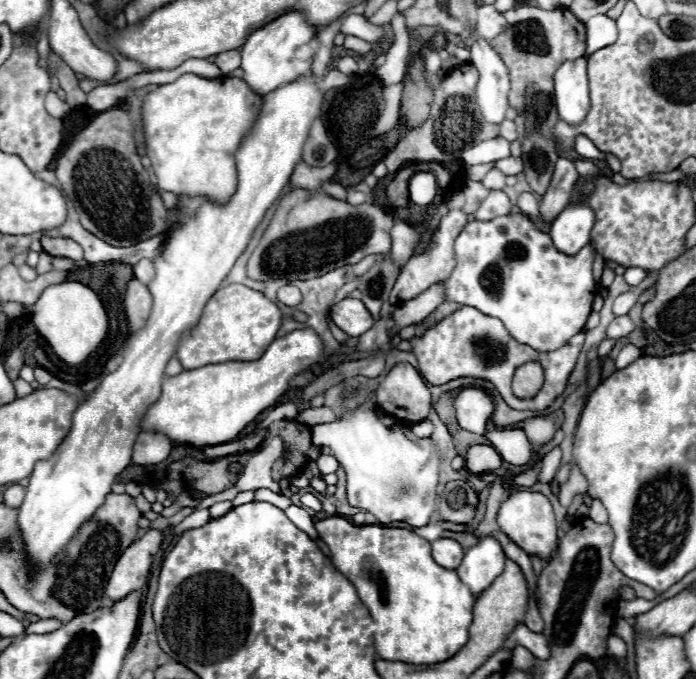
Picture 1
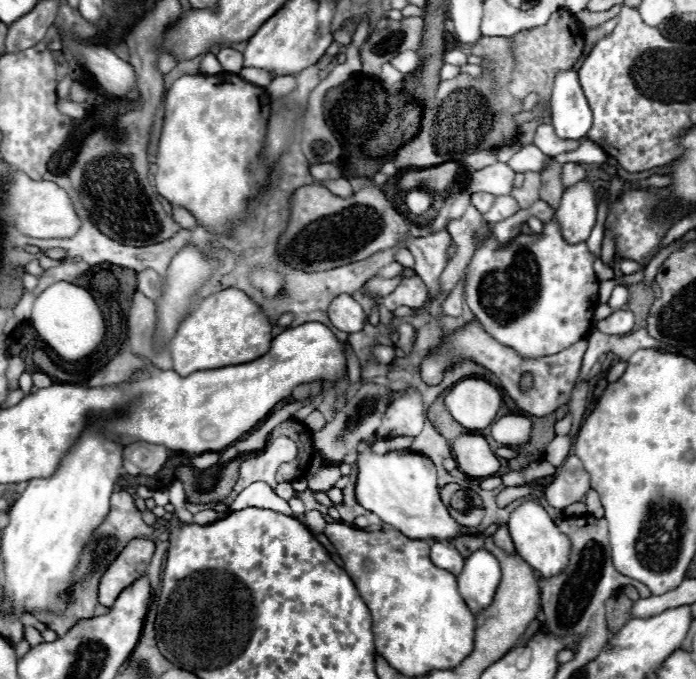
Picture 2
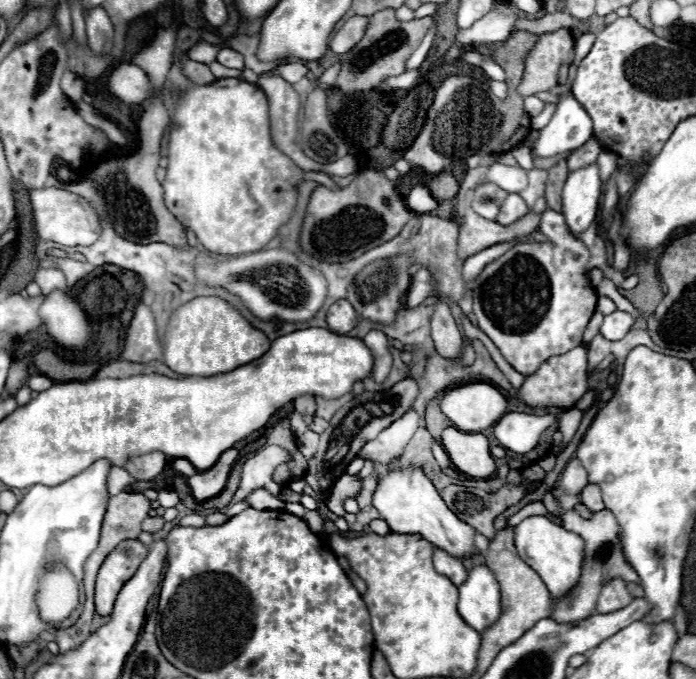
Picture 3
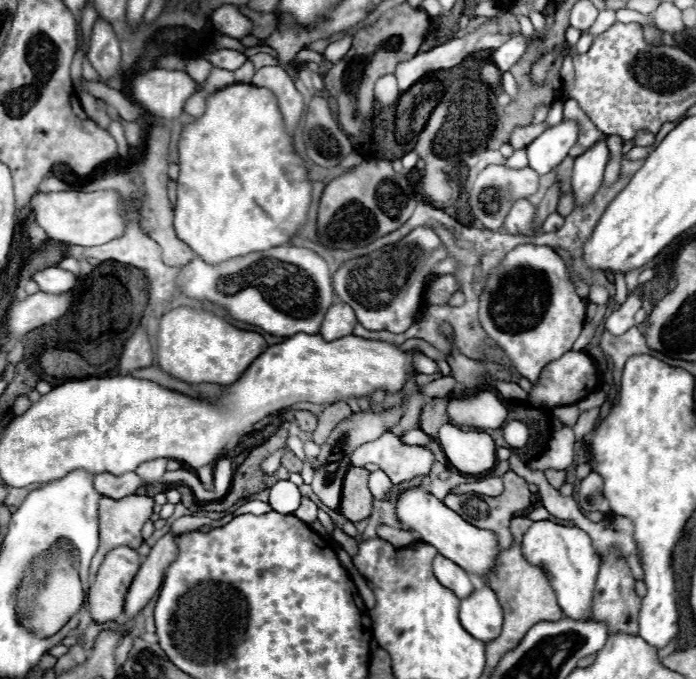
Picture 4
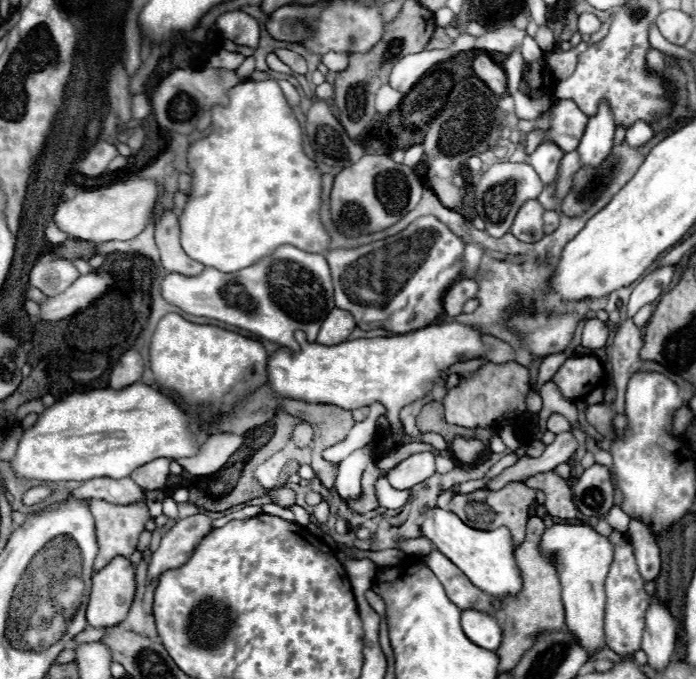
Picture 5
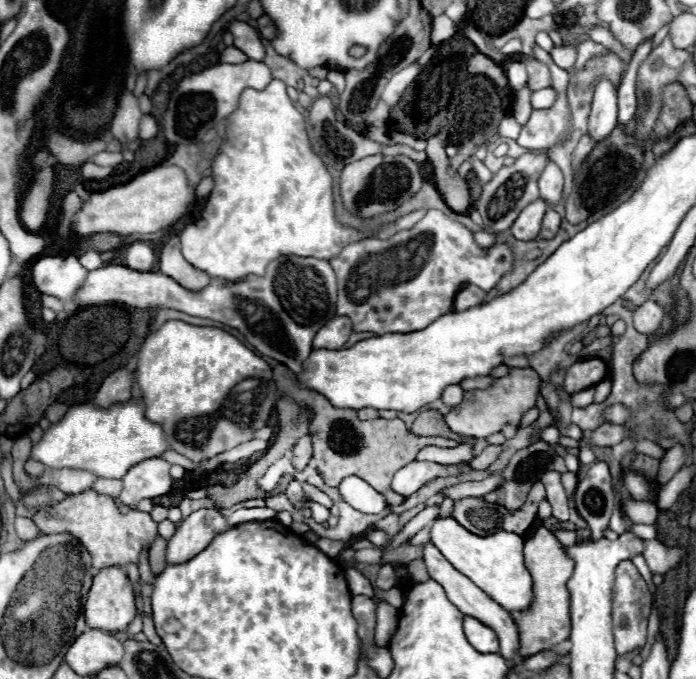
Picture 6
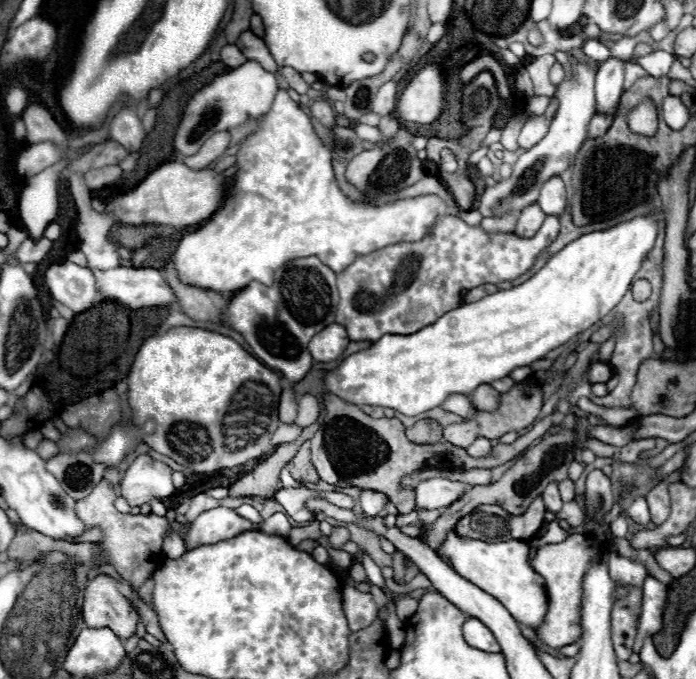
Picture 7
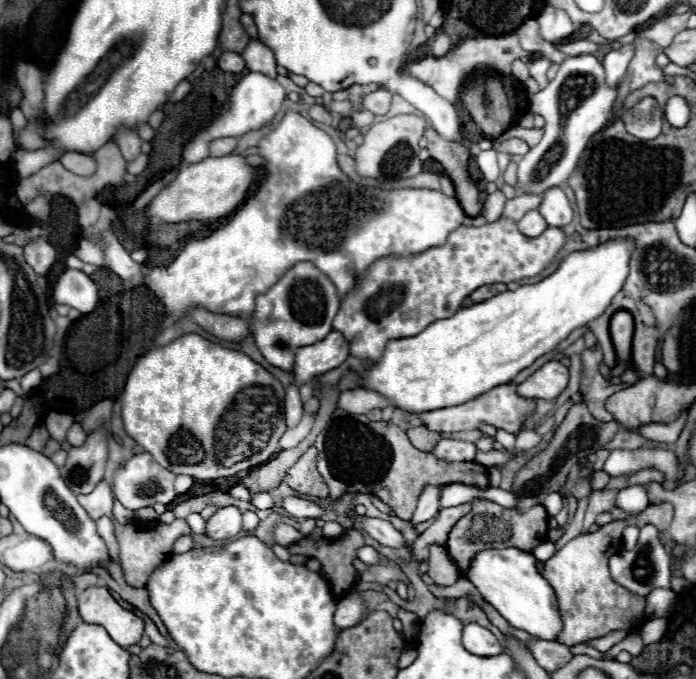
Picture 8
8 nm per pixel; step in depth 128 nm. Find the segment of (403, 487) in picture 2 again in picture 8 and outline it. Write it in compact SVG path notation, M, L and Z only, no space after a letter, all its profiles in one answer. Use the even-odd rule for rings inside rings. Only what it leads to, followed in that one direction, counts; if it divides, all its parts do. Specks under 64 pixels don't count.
M518 548L480 550L472 558L468 570L464 570L464 578L468 578L484 596L484 600L490 602L514 628L526 630L540 640L556 640L560 634L562 620L554 590L538 572L536 558L530 552Z

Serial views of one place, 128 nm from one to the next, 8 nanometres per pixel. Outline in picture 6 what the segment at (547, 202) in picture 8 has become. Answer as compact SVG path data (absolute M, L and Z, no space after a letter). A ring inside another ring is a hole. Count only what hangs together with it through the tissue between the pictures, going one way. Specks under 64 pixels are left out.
M548 160L542 176L540 176L540 196L546 200L546 202L558 202L562 198L562 184L564 184L564 178L562 178L562 172L560 168Z

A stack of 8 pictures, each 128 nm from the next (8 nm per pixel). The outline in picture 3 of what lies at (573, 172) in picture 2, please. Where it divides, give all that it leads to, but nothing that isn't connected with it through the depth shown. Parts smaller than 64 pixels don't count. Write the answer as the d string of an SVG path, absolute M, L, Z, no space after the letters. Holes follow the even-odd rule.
M592 136L582 148L578 148L578 150L568 158L568 170L574 172L574 170L580 170L580 168L586 168L586 166L594 164L600 152L602 152L602 144Z

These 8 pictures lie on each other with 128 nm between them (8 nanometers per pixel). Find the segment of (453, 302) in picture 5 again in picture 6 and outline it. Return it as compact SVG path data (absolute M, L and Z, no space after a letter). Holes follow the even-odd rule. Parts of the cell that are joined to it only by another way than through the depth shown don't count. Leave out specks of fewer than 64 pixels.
M468 284L466 288L462 288L456 298L454 298L454 312L462 312L468 310L472 306L478 306L482 300L486 298L486 292L474 284Z

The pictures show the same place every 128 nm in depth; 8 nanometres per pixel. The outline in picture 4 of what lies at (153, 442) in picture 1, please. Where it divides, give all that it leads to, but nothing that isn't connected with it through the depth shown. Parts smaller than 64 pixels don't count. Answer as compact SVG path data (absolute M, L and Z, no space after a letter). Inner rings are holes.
M156 458L156 460L148 460L148 462L144 462L144 464L140 464L138 468L136 468L136 474L140 476L140 478L144 478L146 482L154 482L154 480L158 480L164 472L166 472L166 458Z

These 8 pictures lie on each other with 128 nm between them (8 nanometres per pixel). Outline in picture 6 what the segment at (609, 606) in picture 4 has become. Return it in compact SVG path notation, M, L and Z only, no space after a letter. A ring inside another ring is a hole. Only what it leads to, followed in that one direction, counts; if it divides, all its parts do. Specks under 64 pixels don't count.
M622 560L616 568L616 580L612 590L612 630L616 640L616 652L626 654L636 648L642 648L646 644L646 628L648 628L648 616L652 612L650 602L650 590L636 566L630 560Z

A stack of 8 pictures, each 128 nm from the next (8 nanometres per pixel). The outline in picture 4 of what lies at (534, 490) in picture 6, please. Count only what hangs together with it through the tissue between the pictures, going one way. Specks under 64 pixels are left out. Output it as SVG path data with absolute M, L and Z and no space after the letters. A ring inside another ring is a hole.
M506 472L504 474L504 492L496 498L490 498L490 496L484 496L484 494L476 494L476 492L468 492L468 494L448 494L444 498L444 504L448 508L452 508L456 514L460 514L466 522L478 526L478 528L484 528L484 530L490 530L496 534L498 538L498 544L500 548L510 548L512 546L512 536L510 536L510 520L514 518L516 512L524 510L530 506L530 498L532 498L532 492L528 490L528 482L518 478L514 472Z

